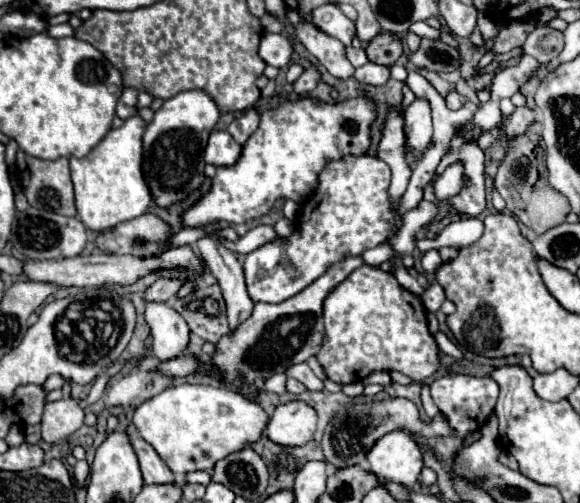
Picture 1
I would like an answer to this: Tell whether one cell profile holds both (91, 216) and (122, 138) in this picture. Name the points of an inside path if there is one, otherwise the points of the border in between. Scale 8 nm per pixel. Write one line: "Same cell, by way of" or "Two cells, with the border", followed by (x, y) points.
Same cell, by way of (107, 186), (103, 174)

